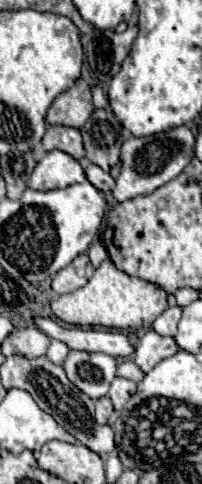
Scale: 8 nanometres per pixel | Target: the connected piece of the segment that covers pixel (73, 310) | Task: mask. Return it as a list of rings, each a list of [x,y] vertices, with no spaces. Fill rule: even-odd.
[[[104,260],[94,276],[76,292],[62,294],[52,300],[52,312],[68,322],[78,326],[106,326],[106,328],[150,328],[152,322],[166,310],[168,294],[142,278],[128,276],[118,270],[112,260]]]

